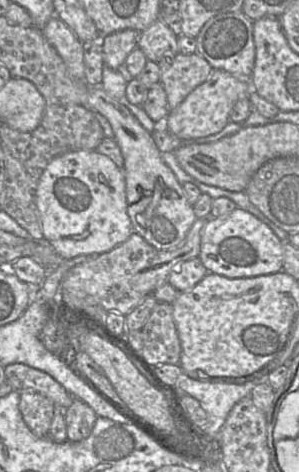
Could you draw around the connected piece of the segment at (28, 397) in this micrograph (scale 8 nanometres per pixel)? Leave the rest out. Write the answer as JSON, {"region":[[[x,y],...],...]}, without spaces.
{"region":[[[21,391],[19,397],[19,410],[27,427],[38,437],[48,436],[54,403],[36,391]]]}

